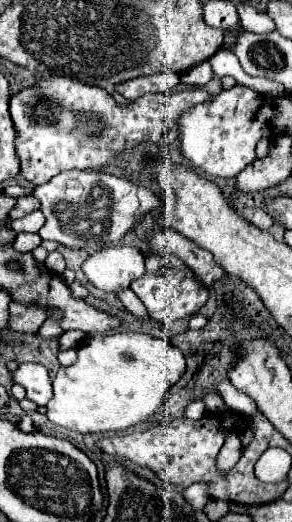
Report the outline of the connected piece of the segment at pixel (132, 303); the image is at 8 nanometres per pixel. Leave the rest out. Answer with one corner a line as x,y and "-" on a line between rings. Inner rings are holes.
130,288
120,290
116,296
118,296
118,300
126,306
126,310
130,310
134,316
138,316
138,318
142,318
142,320
148,316
148,312
146,312
144,304
138,300
138,296
136,296

